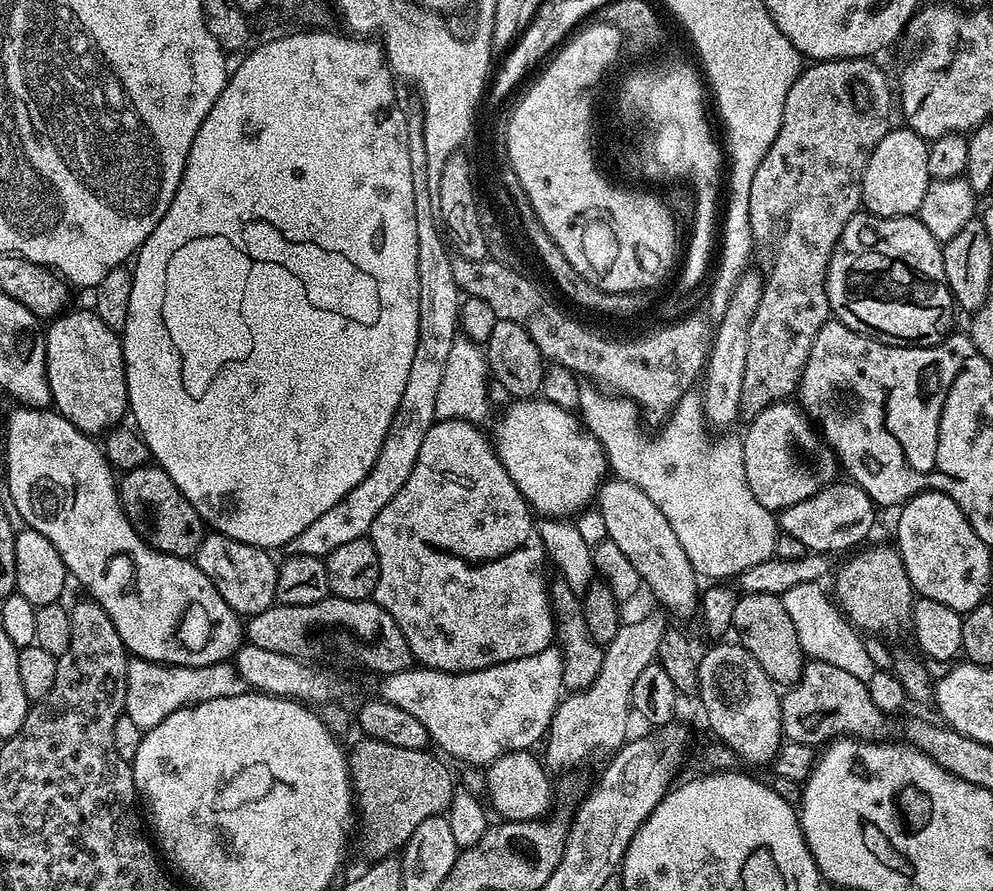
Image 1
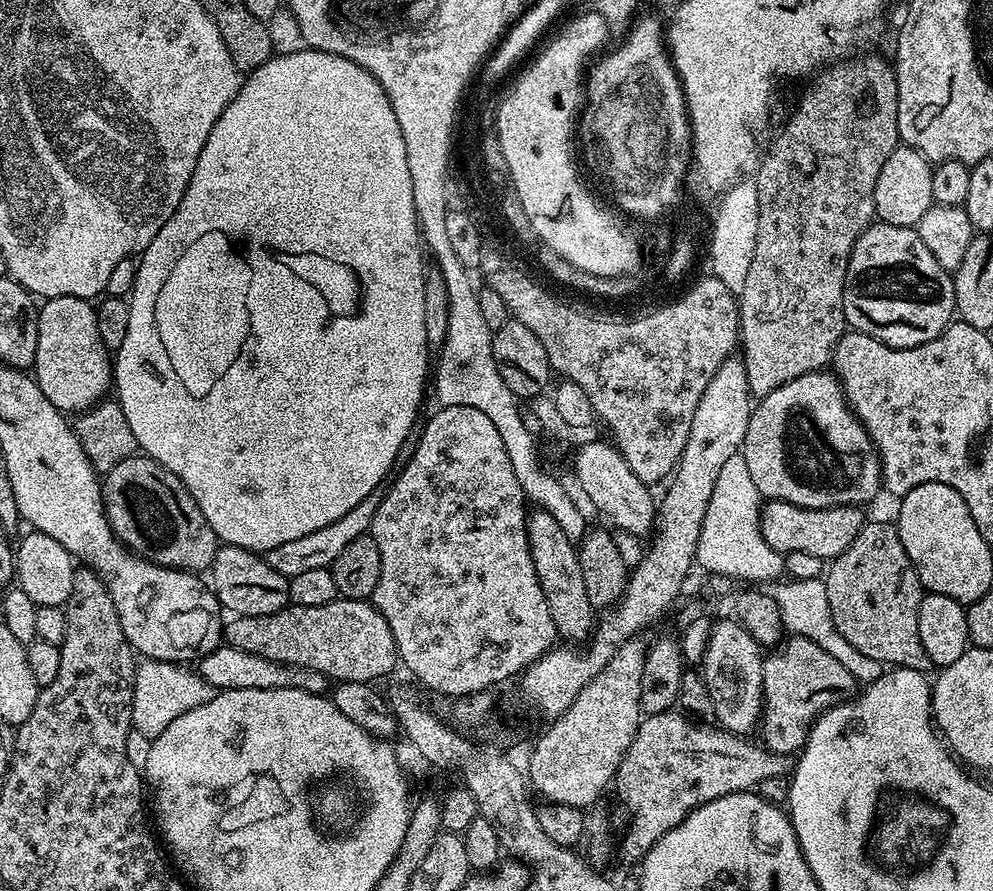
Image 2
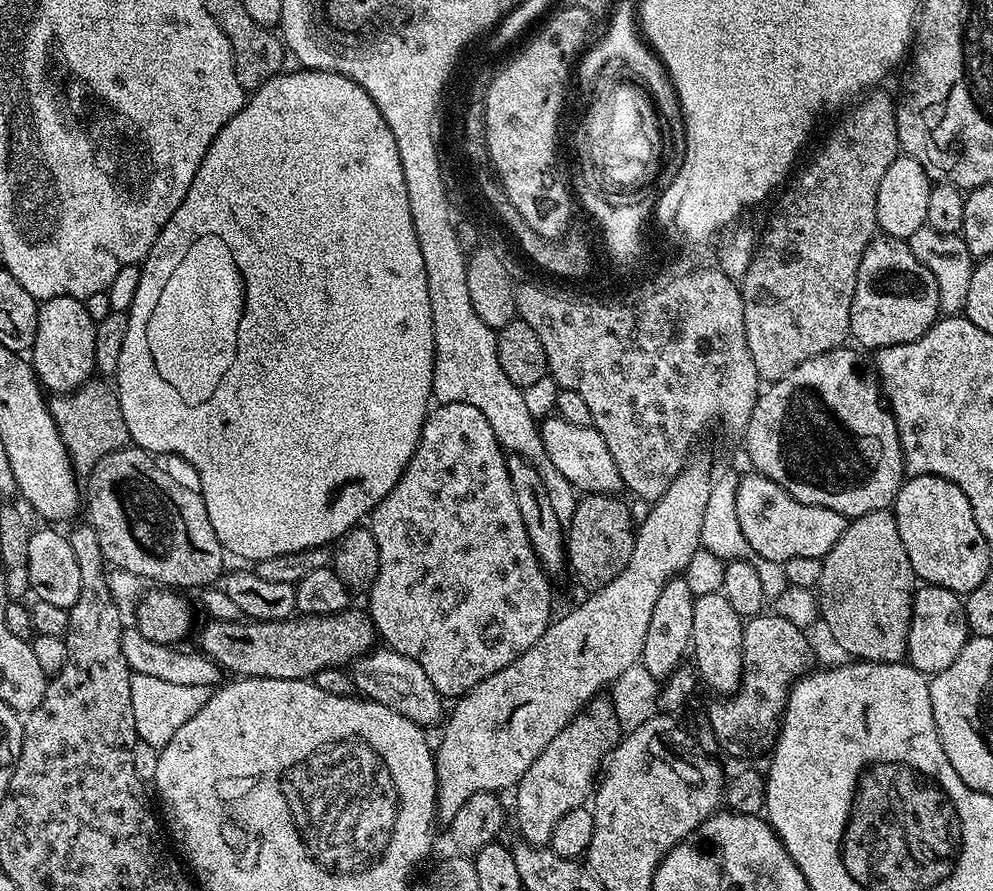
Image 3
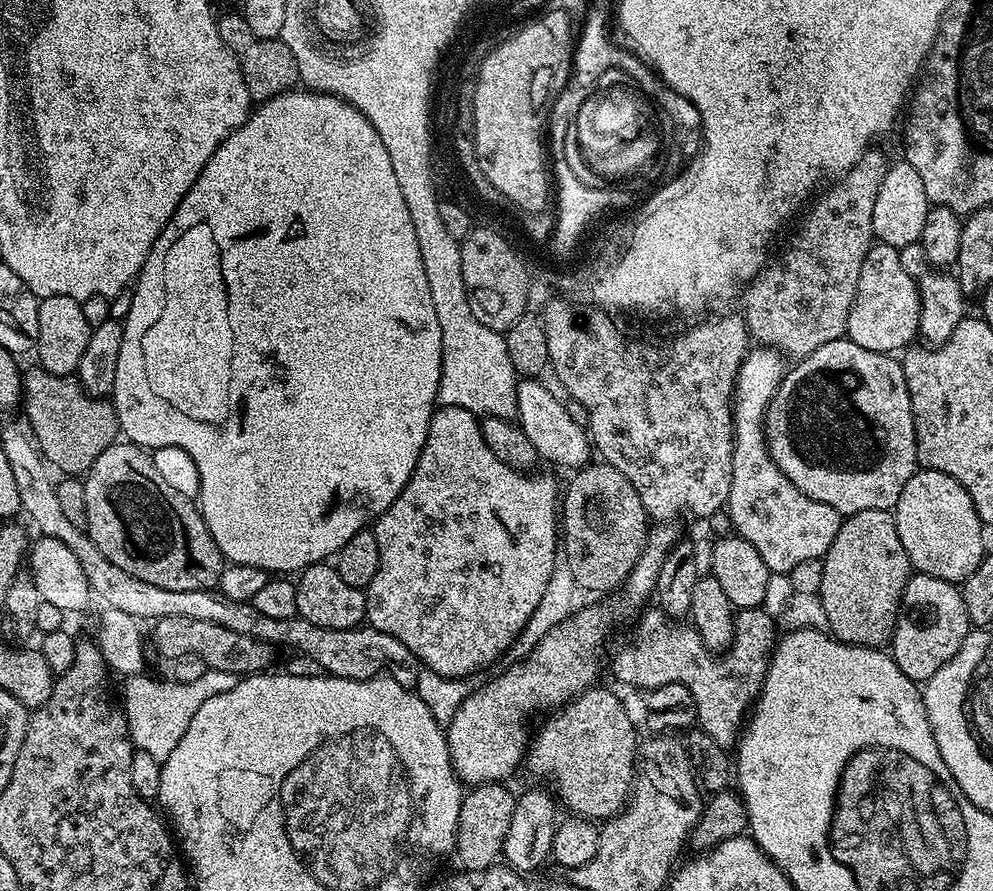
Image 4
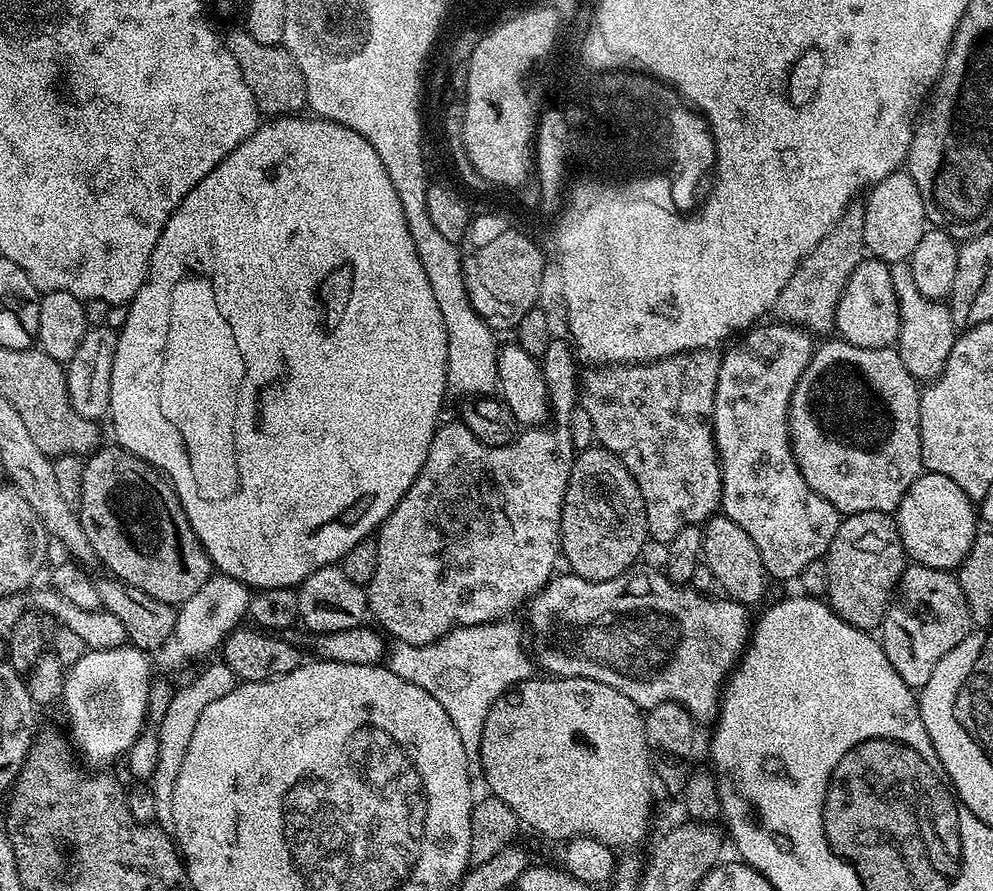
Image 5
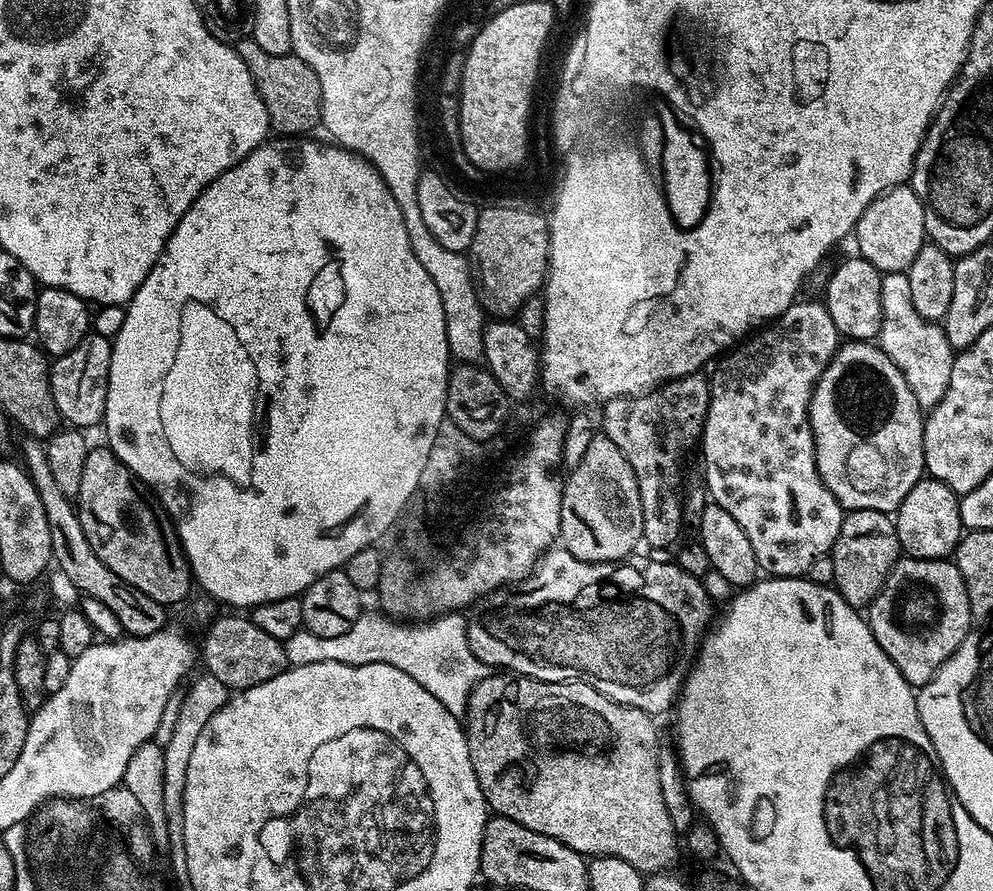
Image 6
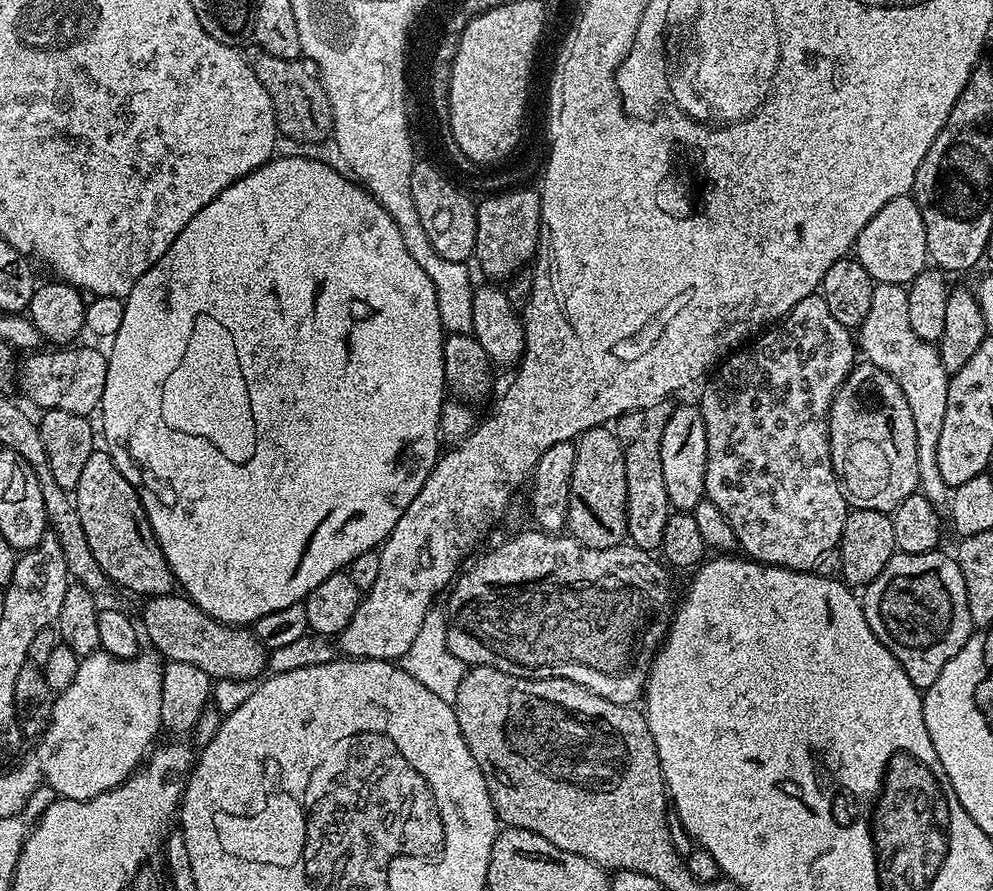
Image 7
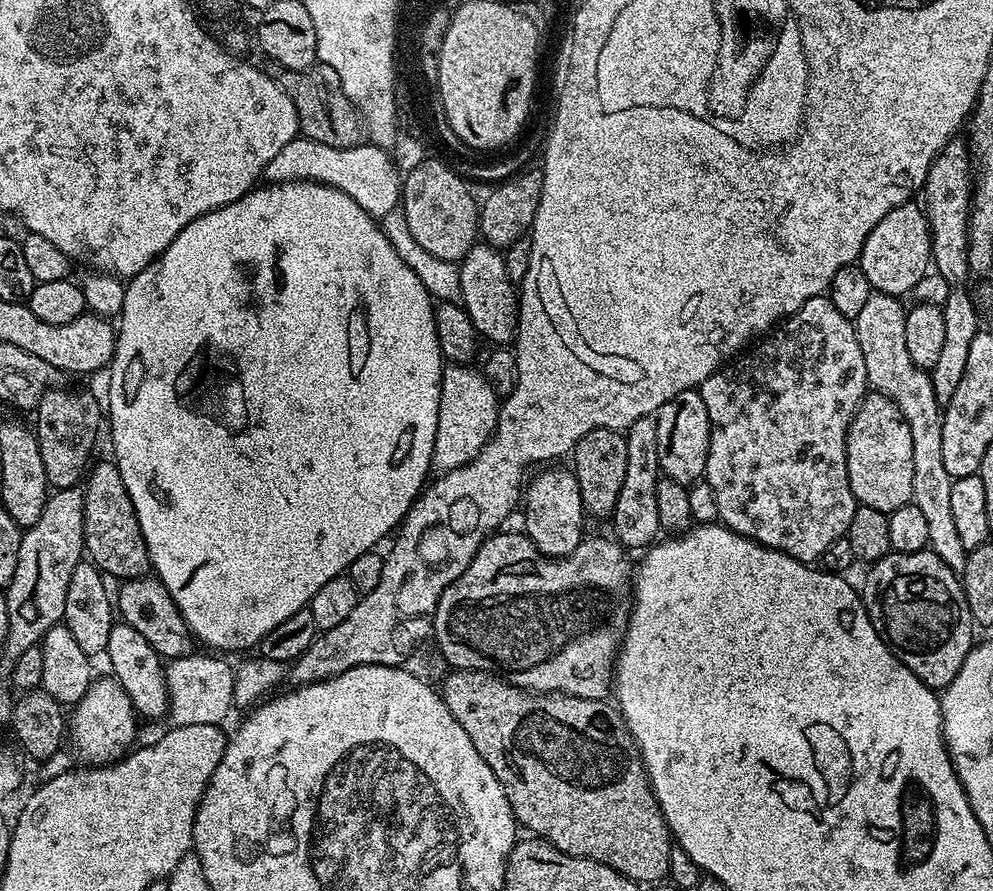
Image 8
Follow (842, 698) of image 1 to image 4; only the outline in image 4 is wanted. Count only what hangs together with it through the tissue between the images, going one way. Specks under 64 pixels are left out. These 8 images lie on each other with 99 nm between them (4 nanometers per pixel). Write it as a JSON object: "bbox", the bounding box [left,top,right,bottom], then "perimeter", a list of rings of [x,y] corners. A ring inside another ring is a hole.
{"bbox":[612,607,778,750],"perimeter":[[[649,607],[643,613],[645,616],[637,622],[632,637],[617,650],[616,657],[612,660],[613,674],[621,680],[619,681],[621,685],[632,690],[637,690],[637,688],[651,690],[667,684],[686,686],[694,698],[699,731],[710,734],[710,737],[718,742],[718,746],[727,750],[735,749],[742,735],[742,729],[745,727],[746,717],[762,690],[768,673],[768,663],[772,661],[772,654],[778,643],[777,621],[764,612],[762,607],[739,609],[734,616],[736,625],[732,635],[732,644],[723,655],[720,655],[712,652],[700,641],[698,630],[693,628],[691,623],[670,622],[670,617],[663,608],[652,607]]]}

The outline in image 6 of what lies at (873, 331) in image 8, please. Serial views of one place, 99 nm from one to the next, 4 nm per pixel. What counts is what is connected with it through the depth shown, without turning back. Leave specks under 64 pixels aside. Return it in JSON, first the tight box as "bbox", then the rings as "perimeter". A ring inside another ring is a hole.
{"bbox":[878,272,954,410],"perimeter":[[[885,272],[881,275],[882,322],[878,337],[879,348],[888,355],[890,362],[902,370],[906,386],[914,390],[918,406],[930,410],[942,402],[946,386],[950,386],[950,370],[954,359],[954,349],[946,338],[943,327],[935,320],[926,320],[914,310],[910,302],[910,282],[907,272]]]}

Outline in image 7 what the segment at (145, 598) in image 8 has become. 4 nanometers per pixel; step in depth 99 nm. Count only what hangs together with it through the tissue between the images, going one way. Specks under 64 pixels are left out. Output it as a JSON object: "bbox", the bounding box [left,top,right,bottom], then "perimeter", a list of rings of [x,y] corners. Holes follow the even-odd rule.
{"bbox":[140,592,268,681],"perimeter":[[[176,592],[149,597],[143,604],[140,617],[143,633],[163,659],[192,664],[212,680],[253,681],[265,673],[268,650],[251,629],[218,623],[187,596]]]}

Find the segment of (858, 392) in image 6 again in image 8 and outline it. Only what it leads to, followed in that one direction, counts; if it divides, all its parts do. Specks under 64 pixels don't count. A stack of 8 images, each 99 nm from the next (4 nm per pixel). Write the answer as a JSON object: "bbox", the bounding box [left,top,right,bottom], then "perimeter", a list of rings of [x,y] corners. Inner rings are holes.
{"bbox":[846,391,914,513],"perimeter":[[[869,391],[860,404],[852,425],[848,428],[848,445],[846,446],[846,474],[850,478],[850,490],[857,505],[873,507],[884,513],[898,510],[898,506],[912,503],[914,486],[914,442],[910,442],[910,426],[902,418],[902,410],[896,403],[886,398],[881,392]]]}

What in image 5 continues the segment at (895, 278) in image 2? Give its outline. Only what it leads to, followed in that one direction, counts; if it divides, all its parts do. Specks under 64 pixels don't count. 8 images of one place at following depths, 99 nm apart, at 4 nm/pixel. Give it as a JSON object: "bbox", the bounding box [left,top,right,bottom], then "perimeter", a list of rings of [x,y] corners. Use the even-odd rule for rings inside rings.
{"bbox":[835,258,900,348],"perimeter":[[[865,258],[854,274],[850,274],[838,302],[835,331],[839,339],[863,348],[890,348],[899,341],[900,311],[890,278],[890,267],[884,261]]]}

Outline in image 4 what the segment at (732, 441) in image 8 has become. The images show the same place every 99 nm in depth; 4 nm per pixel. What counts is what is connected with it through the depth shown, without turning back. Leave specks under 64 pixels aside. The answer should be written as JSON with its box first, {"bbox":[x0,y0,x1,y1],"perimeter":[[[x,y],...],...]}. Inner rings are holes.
{"bbox":[726,346,842,574],"perimeter":[[[756,346],[746,354],[744,365],[740,367],[740,372],[736,376],[736,390],[732,406],[732,425],[734,426],[734,434],[736,435],[736,445],[734,446],[734,478],[730,478],[730,498],[726,505],[726,515],[731,527],[734,529],[735,535],[746,538],[746,542],[750,542],[750,546],[754,546],[754,550],[758,550],[758,555],[762,557],[762,562],[766,562],[769,573],[786,574],[790,570],[794,570],[794,566],[798,566],[798,562],[806,562],[809,558],[823,558],[827,554],[827,551],[830,550],[831,543],[834,542],[835,535],[839,532],[842,517],[838,510],[834,510],[834,506],[826,506],[822,502],[814,502],[814,498],[806,498],[806,494],[802,494],[802,490],[798,490],[798,486],[794,486],[790,482],[790,478],[786,478],[786,474],[782,474],[782,470],[778,470],[778,466],[772,461],[768,453],[768,443],[764,437],[764,415],[768,413],[768,403],[772,401],[774,394],[778,390],[778,386],[784,380],[785,371],[785,357],[777,354],[773,349]]]}

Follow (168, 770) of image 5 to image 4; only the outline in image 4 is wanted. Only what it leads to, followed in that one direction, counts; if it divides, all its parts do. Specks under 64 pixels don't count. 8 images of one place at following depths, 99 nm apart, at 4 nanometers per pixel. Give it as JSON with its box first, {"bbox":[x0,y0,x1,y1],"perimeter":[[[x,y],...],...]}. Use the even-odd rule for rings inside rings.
{"bbox":[122,669,240,762],"perimeter":[[[205,669],[201,673],[192,682],[184,683],[162,682],[148,678],[146,674],[125,679],[122,711],[127,718],[128,734],[137,751],[150,754],[155,760],[163,762],[178,746],[179,739],[186,734],[186,728],[203,702],[232,690],[240,679],[229,671]]]}

